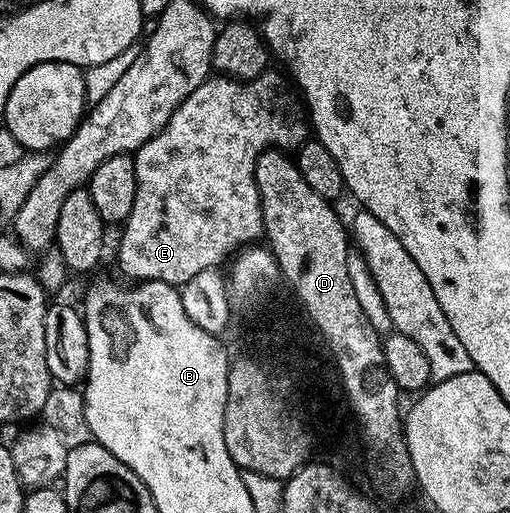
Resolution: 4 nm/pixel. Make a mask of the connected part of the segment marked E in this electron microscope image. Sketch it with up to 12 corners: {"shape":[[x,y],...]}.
{"shape":[[286,75],[206,78],[133,154],[117,262],[180,288],[264,235]]}

